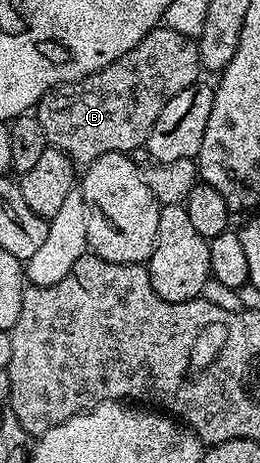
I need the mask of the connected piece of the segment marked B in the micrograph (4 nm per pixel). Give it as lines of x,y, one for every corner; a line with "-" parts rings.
160,26
145,34
145,38
141,38
141,42
129,50
129,54
121,54
117,62
105,66
100,72
94,72
92,76
73,84
59,84
49,89
37,105
41,130
45,130
50,147
59,148
79,166
89,165
99,156
110,152
134,153
134,148
142,149
146,145
153,122
157,122
157,114
165,110
165,102
169,102
173,94
181,94
185,86
196,83
200,79
199,72
198,43
190,36
177,34
177,30

